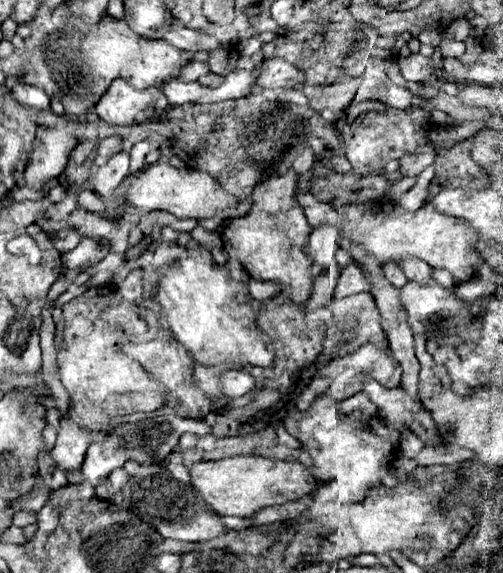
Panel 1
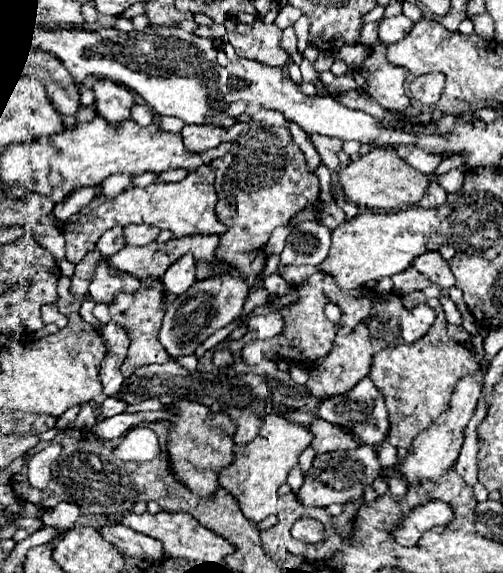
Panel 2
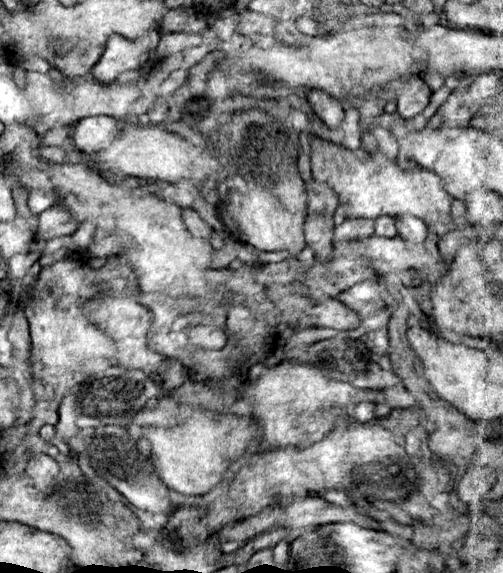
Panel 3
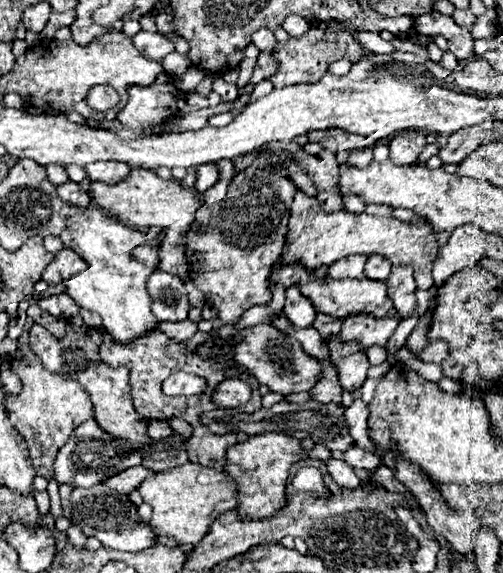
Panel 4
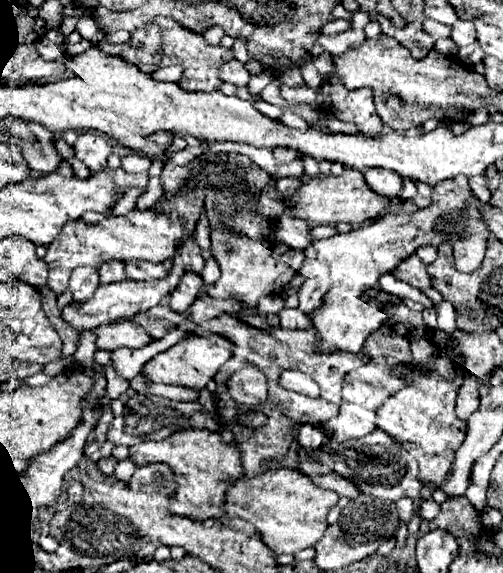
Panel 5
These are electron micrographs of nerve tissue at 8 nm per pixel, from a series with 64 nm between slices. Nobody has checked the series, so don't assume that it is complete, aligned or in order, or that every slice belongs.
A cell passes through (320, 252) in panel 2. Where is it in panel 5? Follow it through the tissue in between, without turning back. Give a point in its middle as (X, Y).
(311, 296)

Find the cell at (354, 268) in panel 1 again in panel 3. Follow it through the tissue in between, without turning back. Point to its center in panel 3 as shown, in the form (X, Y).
(362, 230)

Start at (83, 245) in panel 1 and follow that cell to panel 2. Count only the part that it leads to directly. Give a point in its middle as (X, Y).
(434, 267)

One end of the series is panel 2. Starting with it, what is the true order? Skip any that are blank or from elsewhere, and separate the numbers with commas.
2, 4, 5, 3, 1

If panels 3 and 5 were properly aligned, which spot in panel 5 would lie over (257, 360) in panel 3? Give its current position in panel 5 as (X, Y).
(227, 426)

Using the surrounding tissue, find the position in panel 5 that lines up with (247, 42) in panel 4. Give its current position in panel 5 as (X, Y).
(258, 44)

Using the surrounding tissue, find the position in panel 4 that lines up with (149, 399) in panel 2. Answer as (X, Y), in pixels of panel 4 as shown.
(309, 437)

